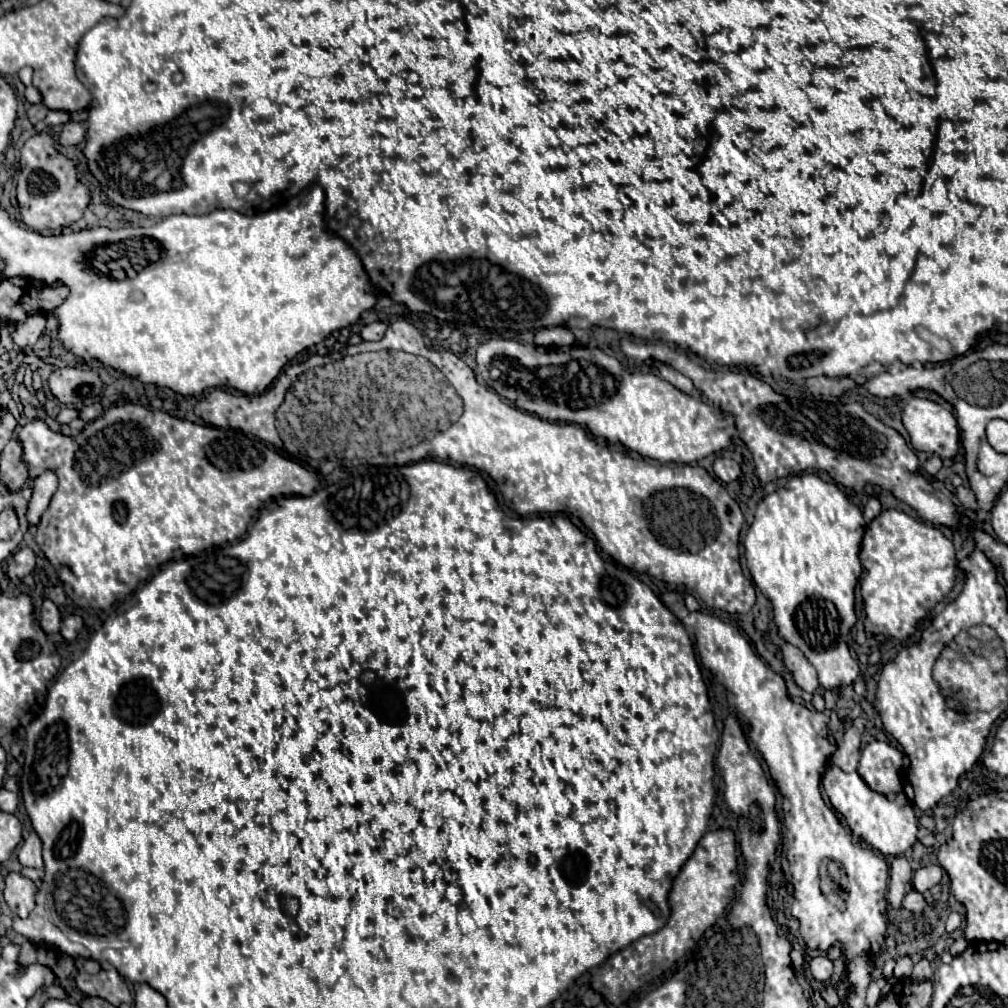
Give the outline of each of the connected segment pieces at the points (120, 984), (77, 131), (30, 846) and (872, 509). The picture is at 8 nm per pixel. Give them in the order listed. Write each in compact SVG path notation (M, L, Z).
M101 970L99 974L87 974L87 972L77 972L75 974L75 984L81 992L89 996L99 996L111 1002L113 1006L119 1004L131 1004L133 996L125 984L125 980L113 970L105 972Z
M73 120L63 124L63 128L59 132L59 144L61 146L81 144L83 140L85 140L85 126L81 122L75 122L75 126L73 126Z
M31 832L23 846L19 848L19 862L21 866L31 866L31 868L43 868L43 858L41 858L41 840L35 832Z
M870 496L868 502L863 508L863 516L867 524L869 524L874 518L881 513L881 503L876 496Z

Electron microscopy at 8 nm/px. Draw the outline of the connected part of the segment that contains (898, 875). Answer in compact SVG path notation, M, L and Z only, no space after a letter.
M903 856L893 858L891 874L889 874L889 894L887 894L887 902L891 908L895 908L895 910L901 908L905 894L913 890L911 878L913 878L913 870L911 870L907 858L903 858Z

